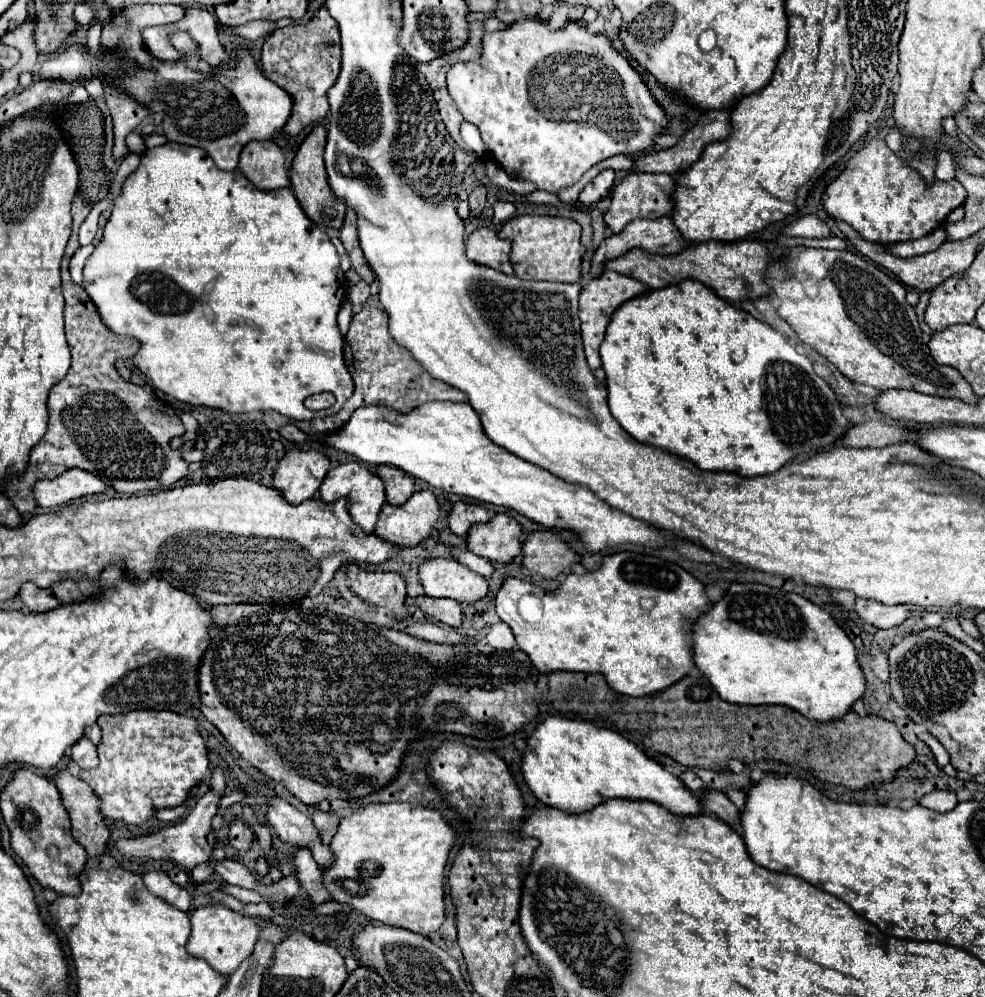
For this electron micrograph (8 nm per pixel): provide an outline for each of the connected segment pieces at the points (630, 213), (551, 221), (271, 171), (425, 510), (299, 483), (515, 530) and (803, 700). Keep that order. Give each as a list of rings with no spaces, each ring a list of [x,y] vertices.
[[[630,173],[614,187],[612,203],[604,213],[604,223],[612,229],[612,233],[620,233],[634,219],[668,217],[672,213],[672,183],[672,175],[666,173]]]
[[[516,215],[508,219],[498,237],[512,241],[510,261],[514,265],[516,277],[528,281],[560,281],[576,283],[580,279],[582,245],[580,245],[580,225],[572,219],[544,217],[544,215]]]
[[[250,141],[240,155],[238,169],[262,191],[290,187],[282,149],[272,141]]]
[[[418,491],[400,507],[386,503],[378,515],[374,533],[392,545],[416,547],[430,535],[438,515],[438,501],[432,491]]]
[[[288,451],[274,471],[274,489],[298,505],[316,495],[328,469],[330,461],[320,451]]]
[[[498,513],[494,519],[490,519],[488,523],[478,523],[472,525],[466,537],[466,549],[478,557],[484,557],[490,563],[510,563],[514,561],[518,555],[522,555],[522,543],[520,543],[520,533],[522,527],[518,525],[518,521],[506,513]]]
[[[730,585],[726,597],[718,603],[712,605],[712,609],[702,615],[702,619],[694,625],[694,661],[696,667],[706,673],[708,681],[714,685],[714,689],[718,691],[718,695],[728,701],[728,703],[738,703],[738,705],[784,705],[790,707],[794,711],[798,711],[800,715],[812,719],[812,721],[832,721],[832,719],[842,719],[852,705],[862,699],[864,691],[866,691],[866,677],[862,673],[862,667],[858,665],[856,659],[856,649],[854,643],[850,641],[850,637],[836,625],[836,621],[830,617],[830,613],[826,613],[822,607],[810,603],[808,599],[794,595],[794,593],[786,593],[782,589],[774,589],[774,587],[766,587],[766,585]]]

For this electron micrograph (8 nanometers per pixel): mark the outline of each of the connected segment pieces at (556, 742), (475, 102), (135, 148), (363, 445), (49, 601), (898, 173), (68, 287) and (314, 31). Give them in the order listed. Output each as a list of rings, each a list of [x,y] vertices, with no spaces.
[[[548,717],[532,737],[522,759],[522,773],[532,793],[548,807],[568,813],[586,813],[608,799],[652,801],[672,811],[672,815],[700,815],[700,797],[662,765],[650,759],[642,749],[622,735],[596,727],[586,721]]]
[[[526,17],[522,21],[512,23],[508,29],[504,31],[496,31],[496,33],[486,33],[484,35],[484,51],[482,57],[478,61],[470,61],[470,63],[456,63],[450,71],[448,71],[448,91],[452,95],[452,99],[456,101],[460,113],[464,115],[464,119],[472,125],[478,127],[484,143],[488,145],[488,151],[492,153],[492,157],[496,159],[498,155],[498,163],[504,167],[506,173],[512,173],[512,169],[518,173],[518,179],[526,179],[532,181],[538,189],[556,193],[562,187],[574,185],[592,165],[612,157],[612,155],[636,155],[636,153],[644,153],[650,149],[654,137],[660,133],[662,127],[668,125],[664,111],[656,105],[654,97],[650,95],[648,87],[644,85],[642,77],[630,67],[630,63],[612,47],[612,41],[606,35],[592,35],[588,33],[582,23],[570,23],[566,29],[560,31],[550,31],[548,25],[544,21],[538,21],[536,17]]]
[[[131,132],[126,137],[126,144],[129,148],[129,151],[132,153],[142,154],[146,150],[143,138],[136,132]]]
[[[432,401],[432,403],[424,403],[424,405],[416,407],[410,413],[398,413],[398,415],[396,415],[396,411],[386,409],[386,407],[376,407],[376,405],[362,407],[352,415],[352,419],[346,423],[346,427],[342,431],[338,431],[336,435],[334,433],[328,435],[326,443],[338,451],[350,453],[350,455],[358,457],[360,461],[366,461],[372,465],[394,465],[394,467],[410,473],[412,477],[422,479],[422,481],[430,483],[432,487],[444,489],[448,493],[464,495],[464,497],[470,497],[470,499],[476,499],[482,503],[492,503],[492,505],[500,505],[500,507],[518,511],[520,515],[528,517],[534,523],[540,523],[546,529],[572,531],[586,545],[586,549],[590,553],[600,553],[604,549],[610,549],[614,545],[624,545],[624,543],[656,547],[656,549],[662,549],[668,543],[664,531],[610,507],[608,503],[598,499],[586,485],[572,485],[572,483],[548,473],[546,469],[532,465],[524,459],[512,455],[510,451],[502,449],[500,445],[492,443],[486,437],[486,433],[482,431],[480,417],[476,415],[476,411],[472,409],[470,403]]]
[[[24,583],[20,589],[20,599],[32,613],[46,613],[60,605],[50,589],[40,589],[34,583]]]
[[[872,139],[864,149],[860,149],[848,161],[848,165],[840,173],[840,177],[828,185],[828,189],[822,197],[822,205],[830,215],[852,225],[866,241],[874,241],[874,243],[882,243],[882,245],[912,241],[912,239],[920,239],[920,237],[928,235],[930,231],[940,227],[944,223],[944,219],[948,217],[948,213],[954,211],[956,207],[960,207],[964,201],[966,201],[966,189],[956,179],[936,181],[936,183],[932,183],[932,187],[928,187],[928,183],[924,183],[920,179],[920,175],[916,175],[916,171],[912,171],[912,167],[904,167],[904,161],[894,151],[888,149],[884,139]]]
[[[76,195],[72,201],[72,235],[66,247],[66,255],[62,259],[62,291],[66,299],[64,319],[66,319],[66,339],[72,351],[72,367],[68,375],[56,383],[48,397],[50,423],[44,439],[30,453],[28,469],[22,477],[14,477],[6,483],[4,491],[12,499],[14,507],[24,515],[36,507],[32,489],[40,479],[54,479],[64,471],[78,467],[98,475],[110,487],[124,495],[160,491],[174,485],[178,479],[188,475],[188,465],[182,459],[182,449],[170,449],[170,441],[174,437],[182,437],[186,433],[176,411],[154,397],[152,387],[126,383],[116,371],[118,353],[130,353],[130,349],[138,347],[140,341],[132,337],[118,337],[108,331],[96,305],[88,297],[88,293],[76,285],[68,273],[70,257],[80,247],[78,229],[86,215],[90,213],[90,205]]]
[[[322,7],[310,21],[296,23],[284,29],[276,29],[262,47],[260,69],[264,77],[282,87],[292,99],[292,113],[284,125],[284,137],[296,137],[306,125],[318,123],[328,113],[328,89],[336,83],[340,73],[340,33],[336,21]]]

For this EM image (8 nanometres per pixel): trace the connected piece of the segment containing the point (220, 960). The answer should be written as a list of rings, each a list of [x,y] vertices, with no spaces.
[[[212,903],[212,905],[198,907],[190,919],[192,919],[192,935],[188,941],[188,953],[204,959],[216,971],[230,975],[232,971],[238,969],[238,965],[244,959],[248,959],[252,955],[254,943],[256,943],[258,933],[260,933],[256,917],[246,917],[246,915],[232,911],[226,905],[220,905],[220,903],[214,905]]]

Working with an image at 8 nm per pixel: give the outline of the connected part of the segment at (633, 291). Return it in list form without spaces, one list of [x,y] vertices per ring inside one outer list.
[[[604,271],[598,279],[592,279],[586,289],[580,293],[580,321],[582,321],[582,341],[584,341],[584,351],[586,351],[586,359],[588,359],[588,365],[592,371],[596,371],[602,361],[600,361],[600,345],[604,341],[604,335],[606,335],[606,327],[610,323],[610,317],[612,313],[622,305],[626,303],[628,299],[632,297],[638,297],[642,293],[650,291],[648,285],[642,285],[640,281],[632,279],[632,277],[626,277],[626,275],[620,275],[616,271]]]

